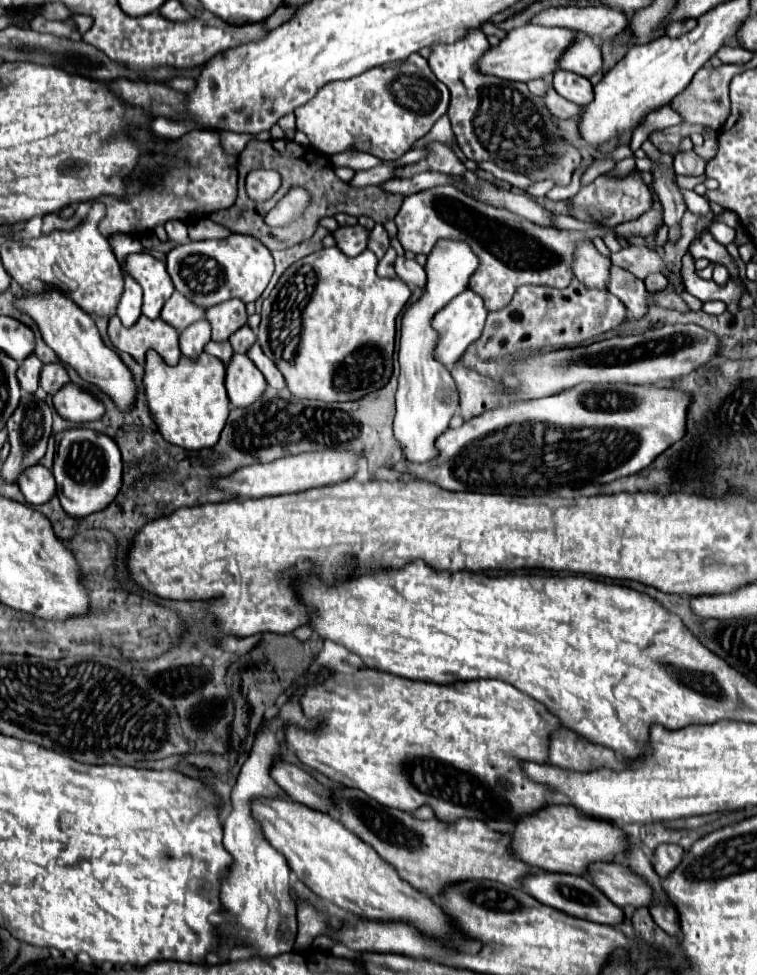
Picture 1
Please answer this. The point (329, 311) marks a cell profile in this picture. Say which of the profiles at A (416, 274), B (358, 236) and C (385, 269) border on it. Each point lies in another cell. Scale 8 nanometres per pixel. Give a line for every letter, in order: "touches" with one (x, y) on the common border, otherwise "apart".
A: touches (404, 281)
B: touches (350, 256)
C: touches (381, 276)

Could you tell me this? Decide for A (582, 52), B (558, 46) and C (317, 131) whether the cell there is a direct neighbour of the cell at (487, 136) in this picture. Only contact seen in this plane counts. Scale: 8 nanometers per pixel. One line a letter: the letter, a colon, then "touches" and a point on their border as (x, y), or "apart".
A: apart
B: touches (491, 74)
C: touches (442, 82)

